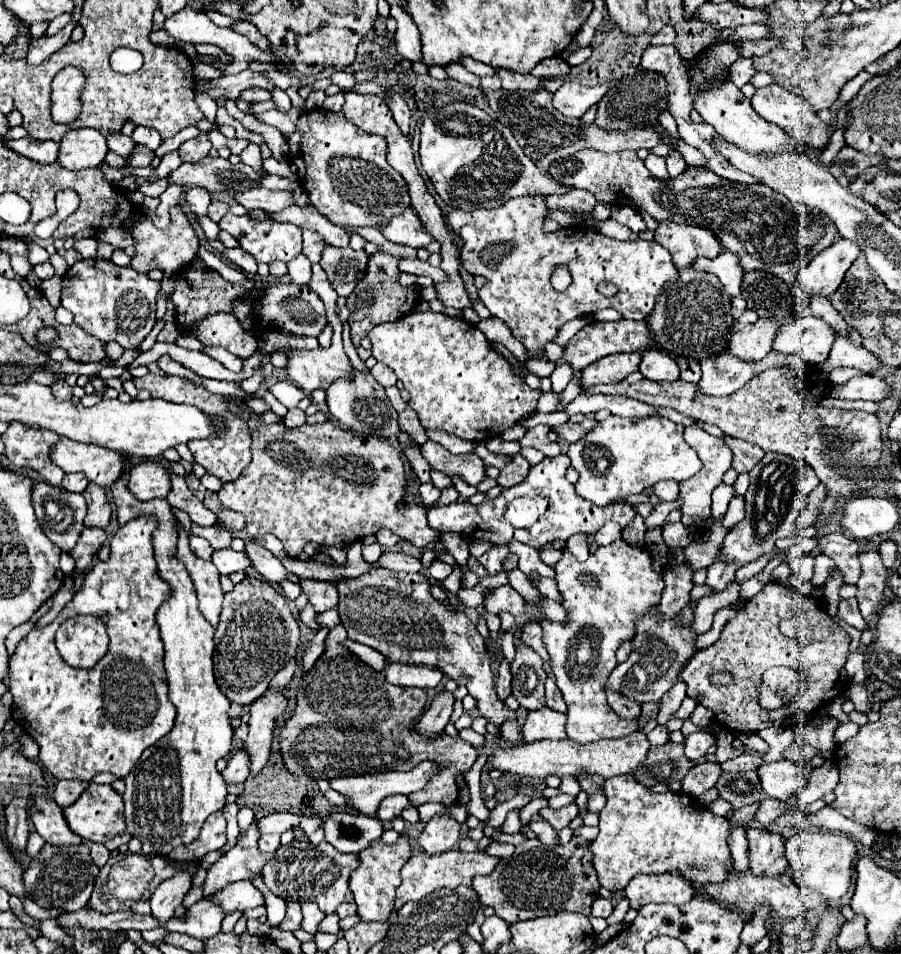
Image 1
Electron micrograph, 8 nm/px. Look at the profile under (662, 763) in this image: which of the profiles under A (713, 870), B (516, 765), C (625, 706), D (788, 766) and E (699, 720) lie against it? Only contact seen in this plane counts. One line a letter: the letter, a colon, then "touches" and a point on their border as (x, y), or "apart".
A: touches (639, 782)
B: touches (643, 760)
C: apart
D: apart
E: apart

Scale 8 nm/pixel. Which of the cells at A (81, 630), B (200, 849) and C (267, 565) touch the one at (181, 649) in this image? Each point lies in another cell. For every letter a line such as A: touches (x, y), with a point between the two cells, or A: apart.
A: apart
B: touches (198, 833)
C: apart

